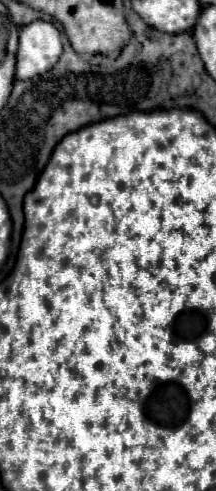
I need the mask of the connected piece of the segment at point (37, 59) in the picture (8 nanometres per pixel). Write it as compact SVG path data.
M33 21L19 33L17 79L33 79L55 67L63 53L61 33L53 23Z

